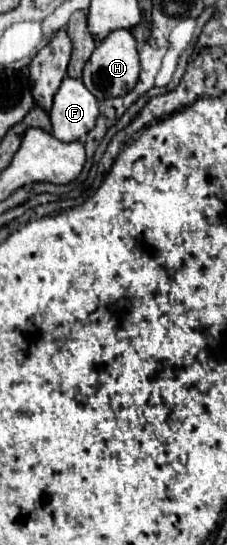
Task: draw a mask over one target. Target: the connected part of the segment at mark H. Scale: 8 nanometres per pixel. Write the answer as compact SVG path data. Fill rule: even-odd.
M118 29L96 47L90 61L84 67L82 83L86 85L86 89L90 89L90 93L94 93L98 101L104 101L110 97L122 97L130 93L138 81L138 75L140 75L140 61L136 51L136 39L132 37L130 31Z

